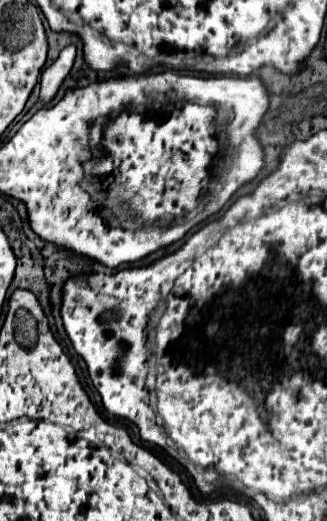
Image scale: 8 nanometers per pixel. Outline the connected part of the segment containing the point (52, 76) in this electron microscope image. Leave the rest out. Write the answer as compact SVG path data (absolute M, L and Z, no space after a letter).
M68 45L62 49L60 57L50 67L46 67L46 71L42 73L42 81L40 81L40 101L50 103L56 97L62 81L72 69L74 57L76 57L76 47Z

